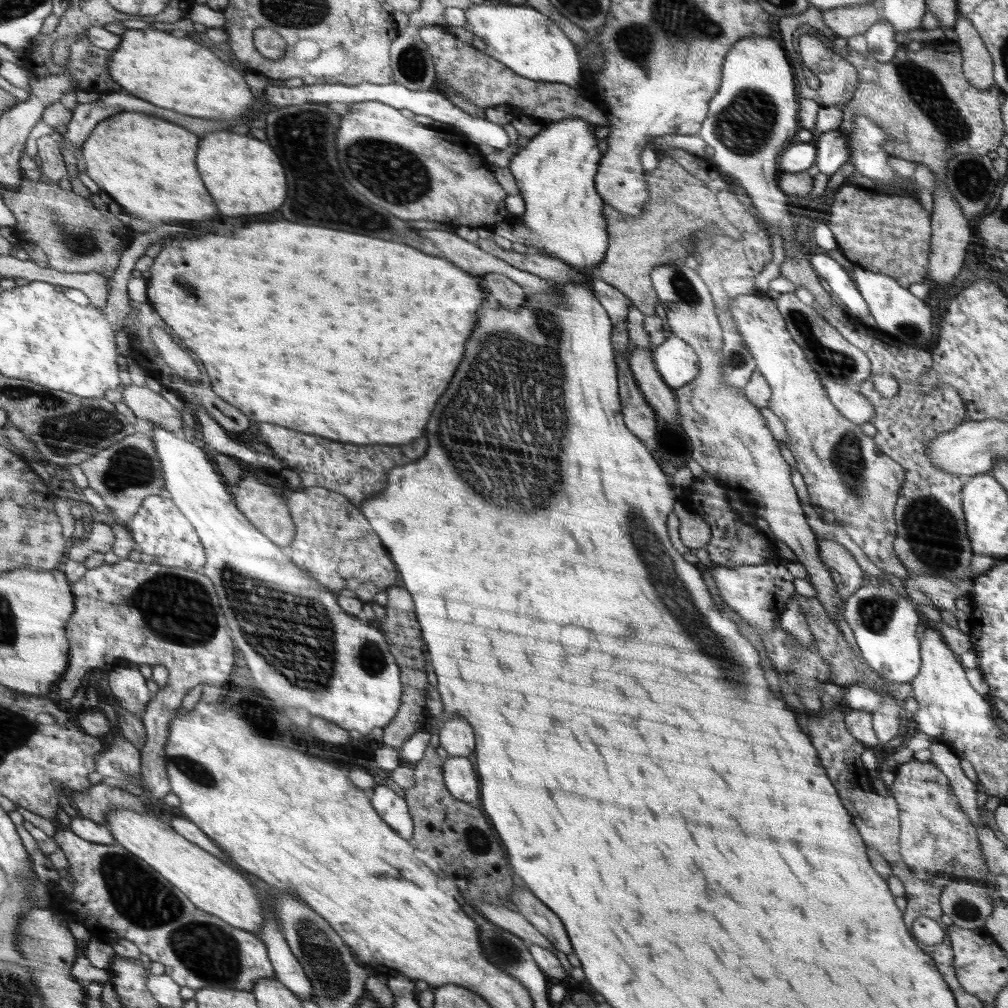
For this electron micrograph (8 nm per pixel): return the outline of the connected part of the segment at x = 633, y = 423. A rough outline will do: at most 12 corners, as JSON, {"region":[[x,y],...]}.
{"region":[[627,360],[620,364],[619,396],[627,427],[654,450],[656,420]]}

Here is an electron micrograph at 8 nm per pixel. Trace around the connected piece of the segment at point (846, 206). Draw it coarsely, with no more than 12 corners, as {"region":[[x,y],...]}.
{"region":[[844,183],[829,224],[854,265],[926,282],[930,216]]}

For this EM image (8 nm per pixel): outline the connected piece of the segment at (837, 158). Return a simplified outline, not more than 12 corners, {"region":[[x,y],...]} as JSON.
{"region":[[839,130],[823,132],[813,143],[815,164],[832,176],[851,156]]}

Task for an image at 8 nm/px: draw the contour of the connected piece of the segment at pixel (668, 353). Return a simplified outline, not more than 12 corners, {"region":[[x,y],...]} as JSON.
{"region":[[676,336],[652,353],[660,376],[681,388],[699,374],[699,354]]}

